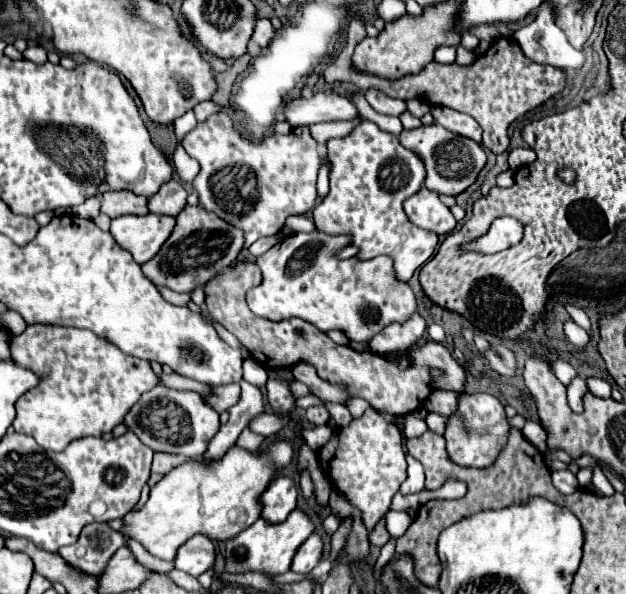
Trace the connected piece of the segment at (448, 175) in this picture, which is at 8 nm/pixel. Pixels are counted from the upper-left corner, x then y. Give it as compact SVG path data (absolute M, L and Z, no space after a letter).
M437 123L421 125L415 131L403 131L399 135L399 141L403 147L413 151L423 161L425 171L427 171L425 187L431 187L433 191L439 191L443 195L463 193L467 187L471 187L477 181L481 169L487 163L487 155L481 145L477 145L475 141L471 141L467 137L451 133L449 129L445 129Z

